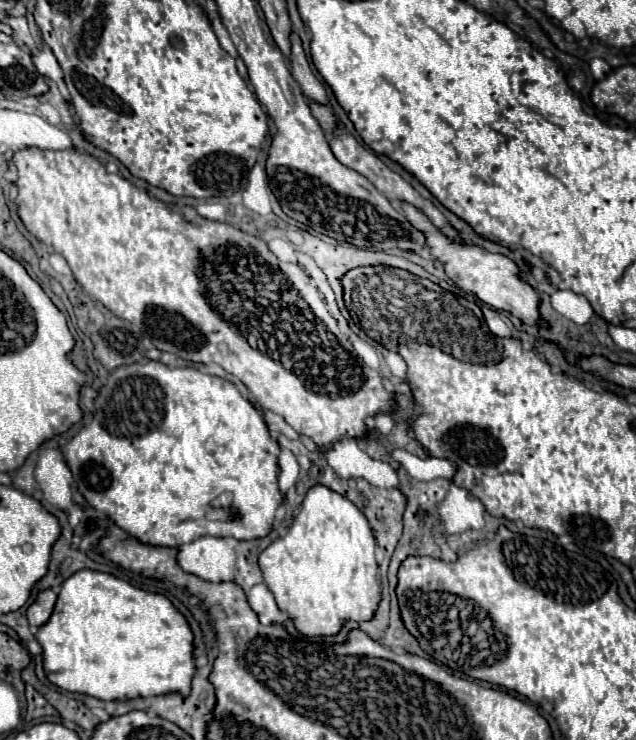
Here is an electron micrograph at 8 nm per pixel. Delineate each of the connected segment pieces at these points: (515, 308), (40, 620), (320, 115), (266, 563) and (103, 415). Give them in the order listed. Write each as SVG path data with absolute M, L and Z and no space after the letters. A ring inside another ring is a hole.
M401 202L401 212L405 214L405 218L413 224L413 228L417 228L419 232L425 234L427 240L427 248L431 252L431 256L435 256L435 260L439 260L447 272L447 276L465 292L473 292L477 298L481 298L485 304L489 304L495 310L507 310L513 316L517 316L521 322L525 324L539 324L539 294L525 284L523 280L519 280L519 268L513 260L509 260L503 254L493 254L493 252L485 252L475 244L457 244L455 240L449 240L437 226L431 224L431 220L413 204L409 202Z
M45 590L45 592L39 592L37 600L27 608L27 618L29 618L29 624L33 628L39 628L43 624L49 622L49 616L53 614L53 608L55 608L55 602L57 602L57 594L53 590Z
M309 102L309 106L311 106L313 116L315 116L315 118L317 118L317 122L321 124L321 128L329 134L329 132L335 128L335 124L337 124L337 118L333 116L331 108L321 106L321 104L315 104L315 102Z
M313 486L287 534L259 556L265 584L303 636L335 636L345 622L367 622L381 602L375 536L365 514L341 494Z
M135 362L129 366L121 366L117 370L113 370L107 378L107 384L101 388L99 398L95 400L95 412L93 412L93 420L89 426L85 426L65 448L63 448L63 456L71 468L71 474L79 486L79 492L85 496L85 500L89 502L91 508L105 512L121 530L125 530L127 534L133 534L139 542L149 544L149 546L165 546L165 548L177 548L181 544L189 544L201 536L229 536L235 540L257 540L257 538L265 538L271 530L273 530L273 522L275 522L275 510L283 504L283 494L279 490L279 444L277 440L273 440L269 436L267 424L263 420L263 416L253 408L253 404L241 396L241 392L237 390L237 386L225 378L217 378L217 376L209 376L199 372L197 368L169 368L161 362ZM221 496L231 496L231 500L219 502Z

